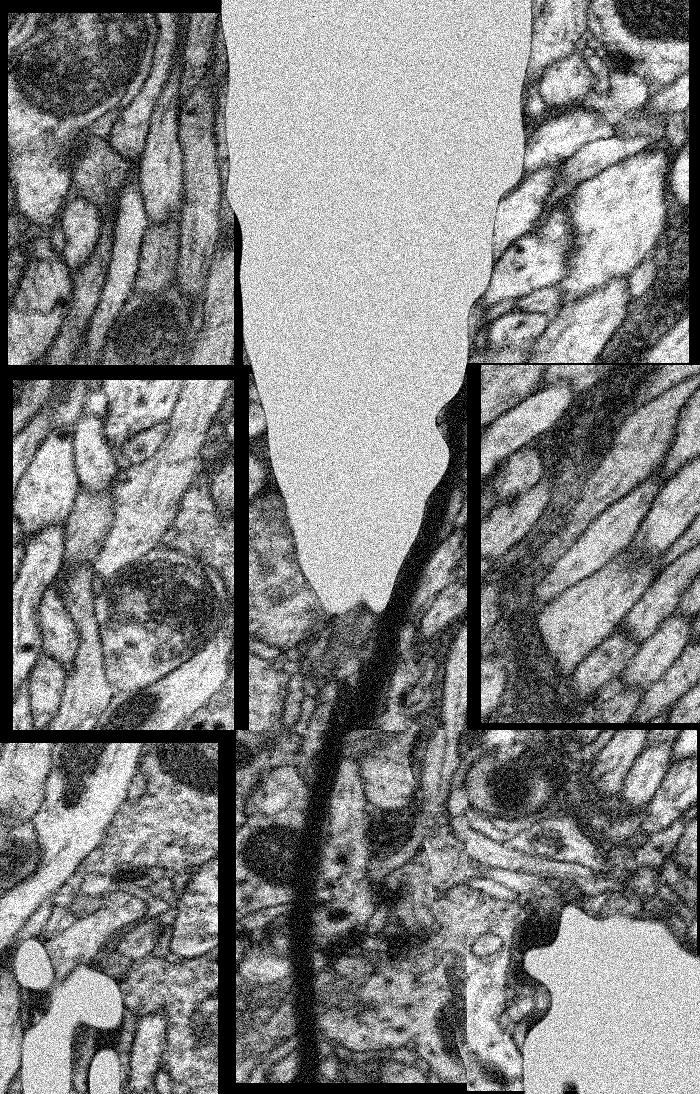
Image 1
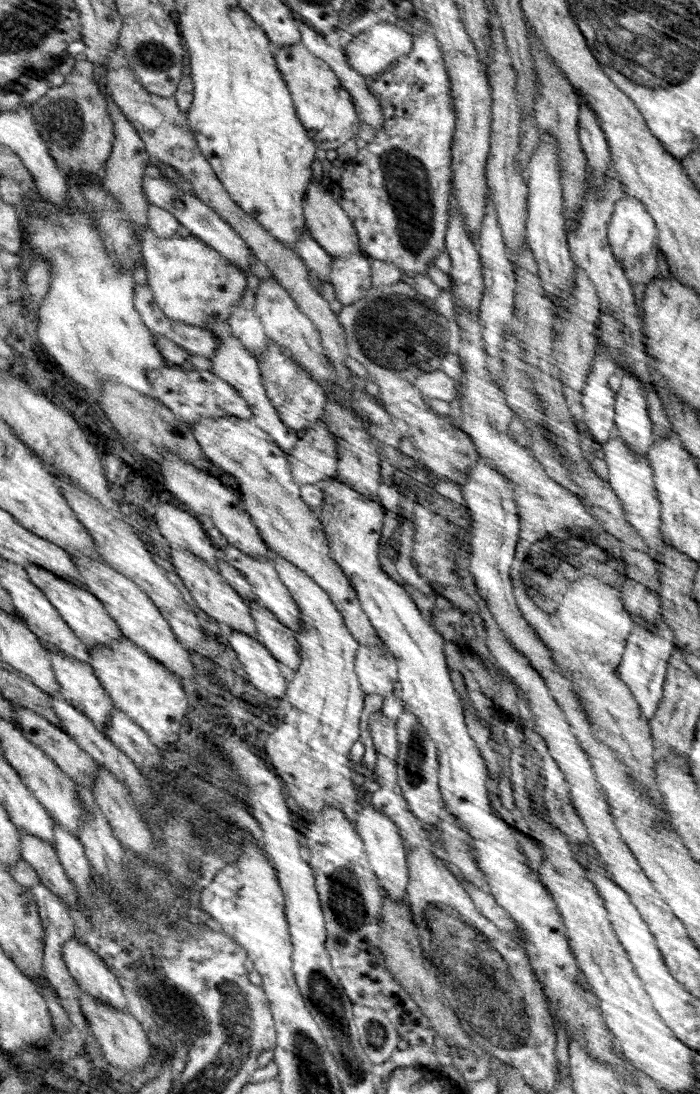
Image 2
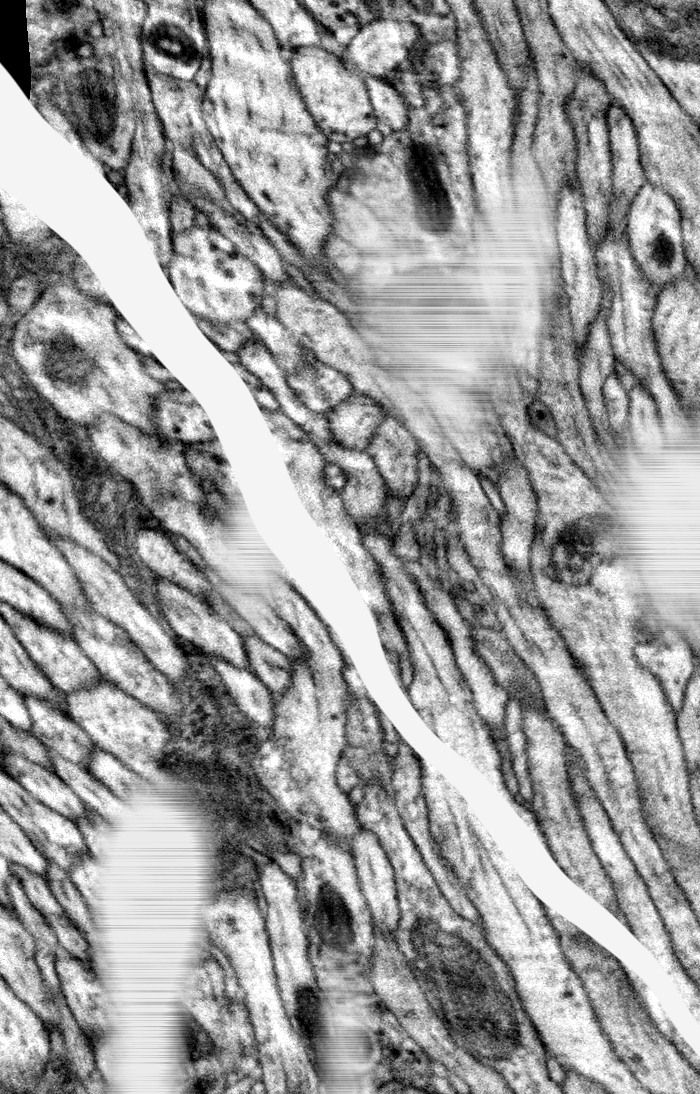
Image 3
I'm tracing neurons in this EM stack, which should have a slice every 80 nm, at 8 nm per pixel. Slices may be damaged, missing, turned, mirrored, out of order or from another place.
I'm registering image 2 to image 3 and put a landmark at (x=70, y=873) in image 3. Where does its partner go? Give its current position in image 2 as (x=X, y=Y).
(x=90, y=858)

